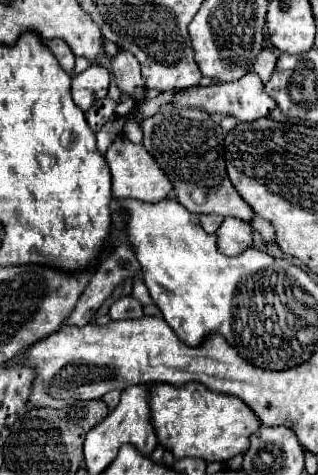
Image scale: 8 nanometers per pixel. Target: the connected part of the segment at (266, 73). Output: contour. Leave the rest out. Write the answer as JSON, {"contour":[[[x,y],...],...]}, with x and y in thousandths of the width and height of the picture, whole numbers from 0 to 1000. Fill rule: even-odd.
{"contour":[[[824,105],[824,109],[811,114],[799,139],[792,139],[792,147],[818,160],[818,168],[824,168],[830,177],[843,177],[843,168],[855,164],[862,143],[868,143],[868,118],[862,118],[849,105]]]}

